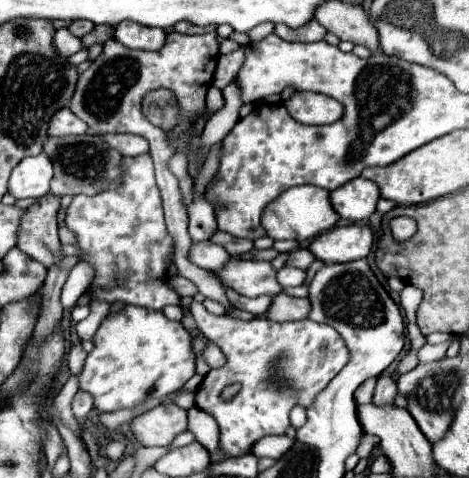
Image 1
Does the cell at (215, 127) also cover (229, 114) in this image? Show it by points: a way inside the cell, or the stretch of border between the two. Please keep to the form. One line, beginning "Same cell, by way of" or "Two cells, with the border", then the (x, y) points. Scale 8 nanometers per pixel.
Same cell, by way of (222, 121)

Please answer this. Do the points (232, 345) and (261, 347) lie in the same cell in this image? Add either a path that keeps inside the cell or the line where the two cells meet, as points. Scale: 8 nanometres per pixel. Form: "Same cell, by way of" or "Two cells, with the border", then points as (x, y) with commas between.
Same cell, by way of (264, 345)

